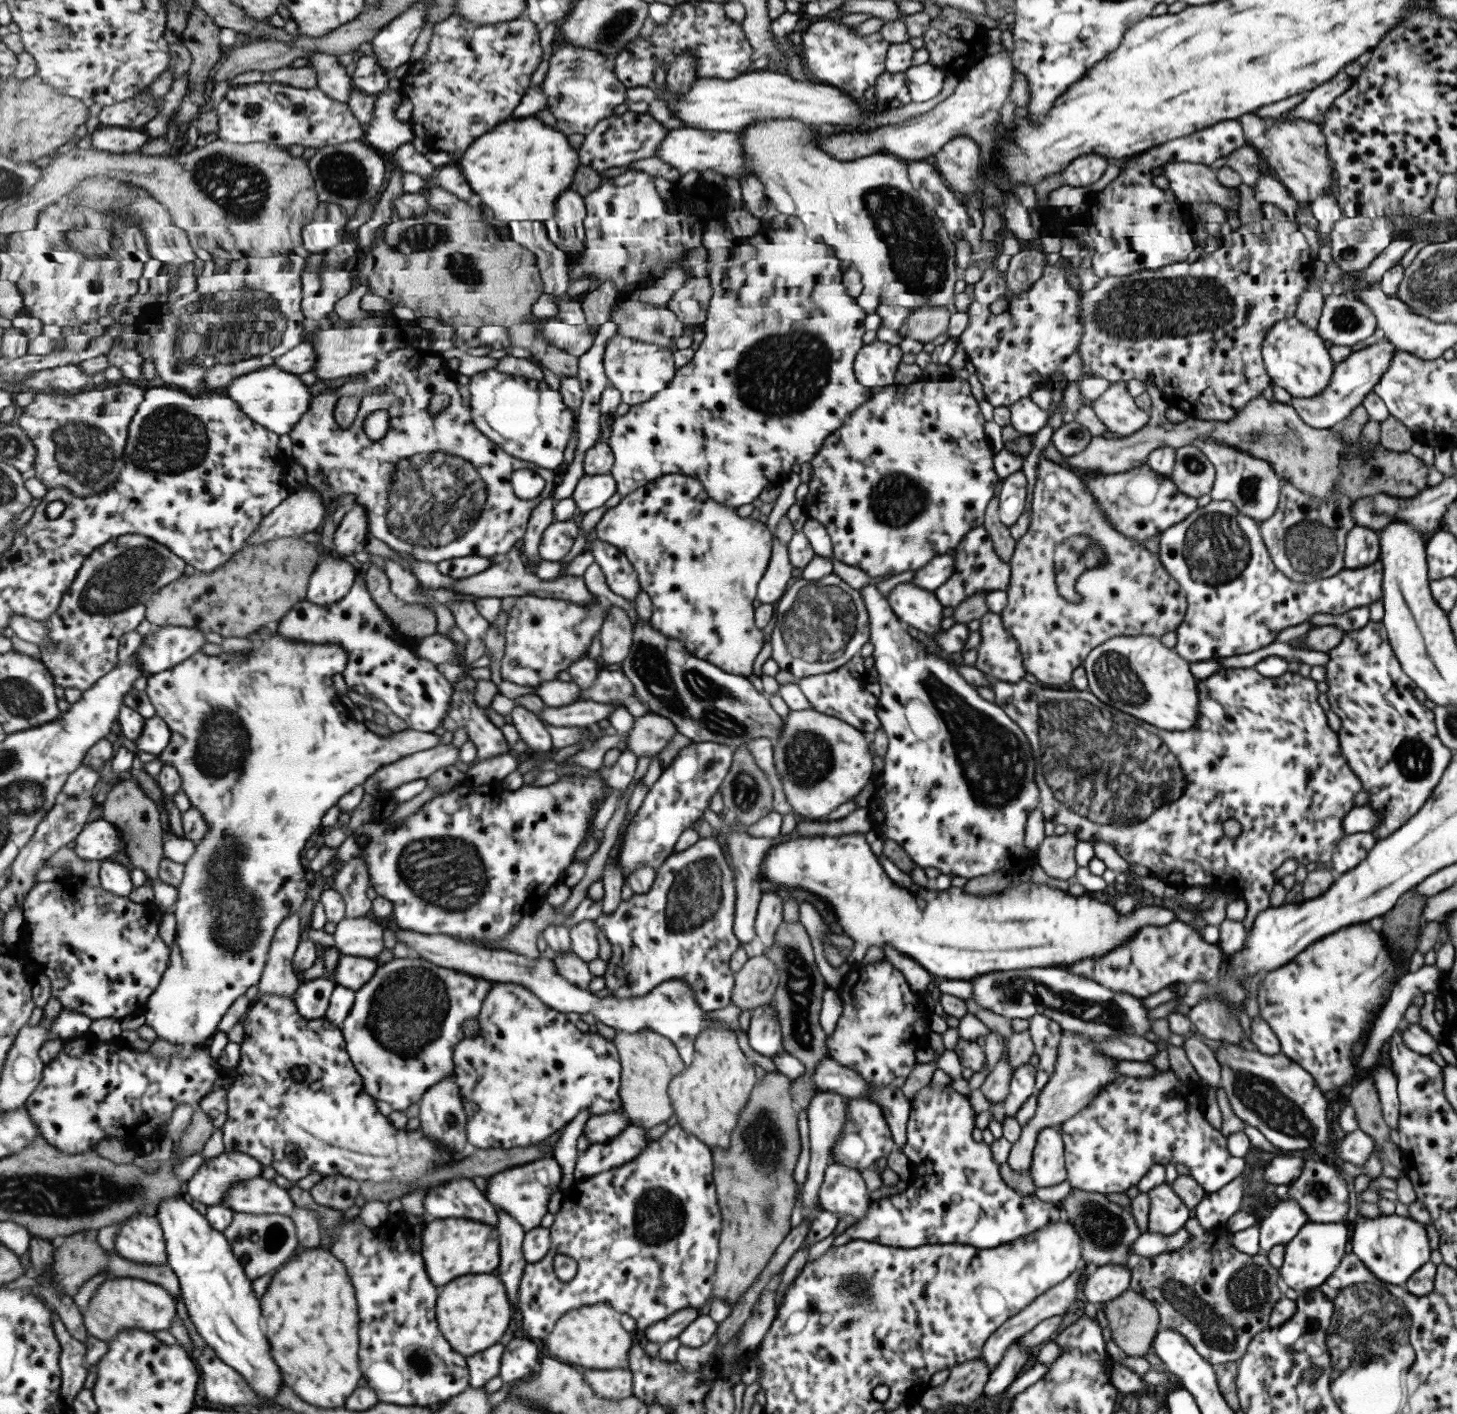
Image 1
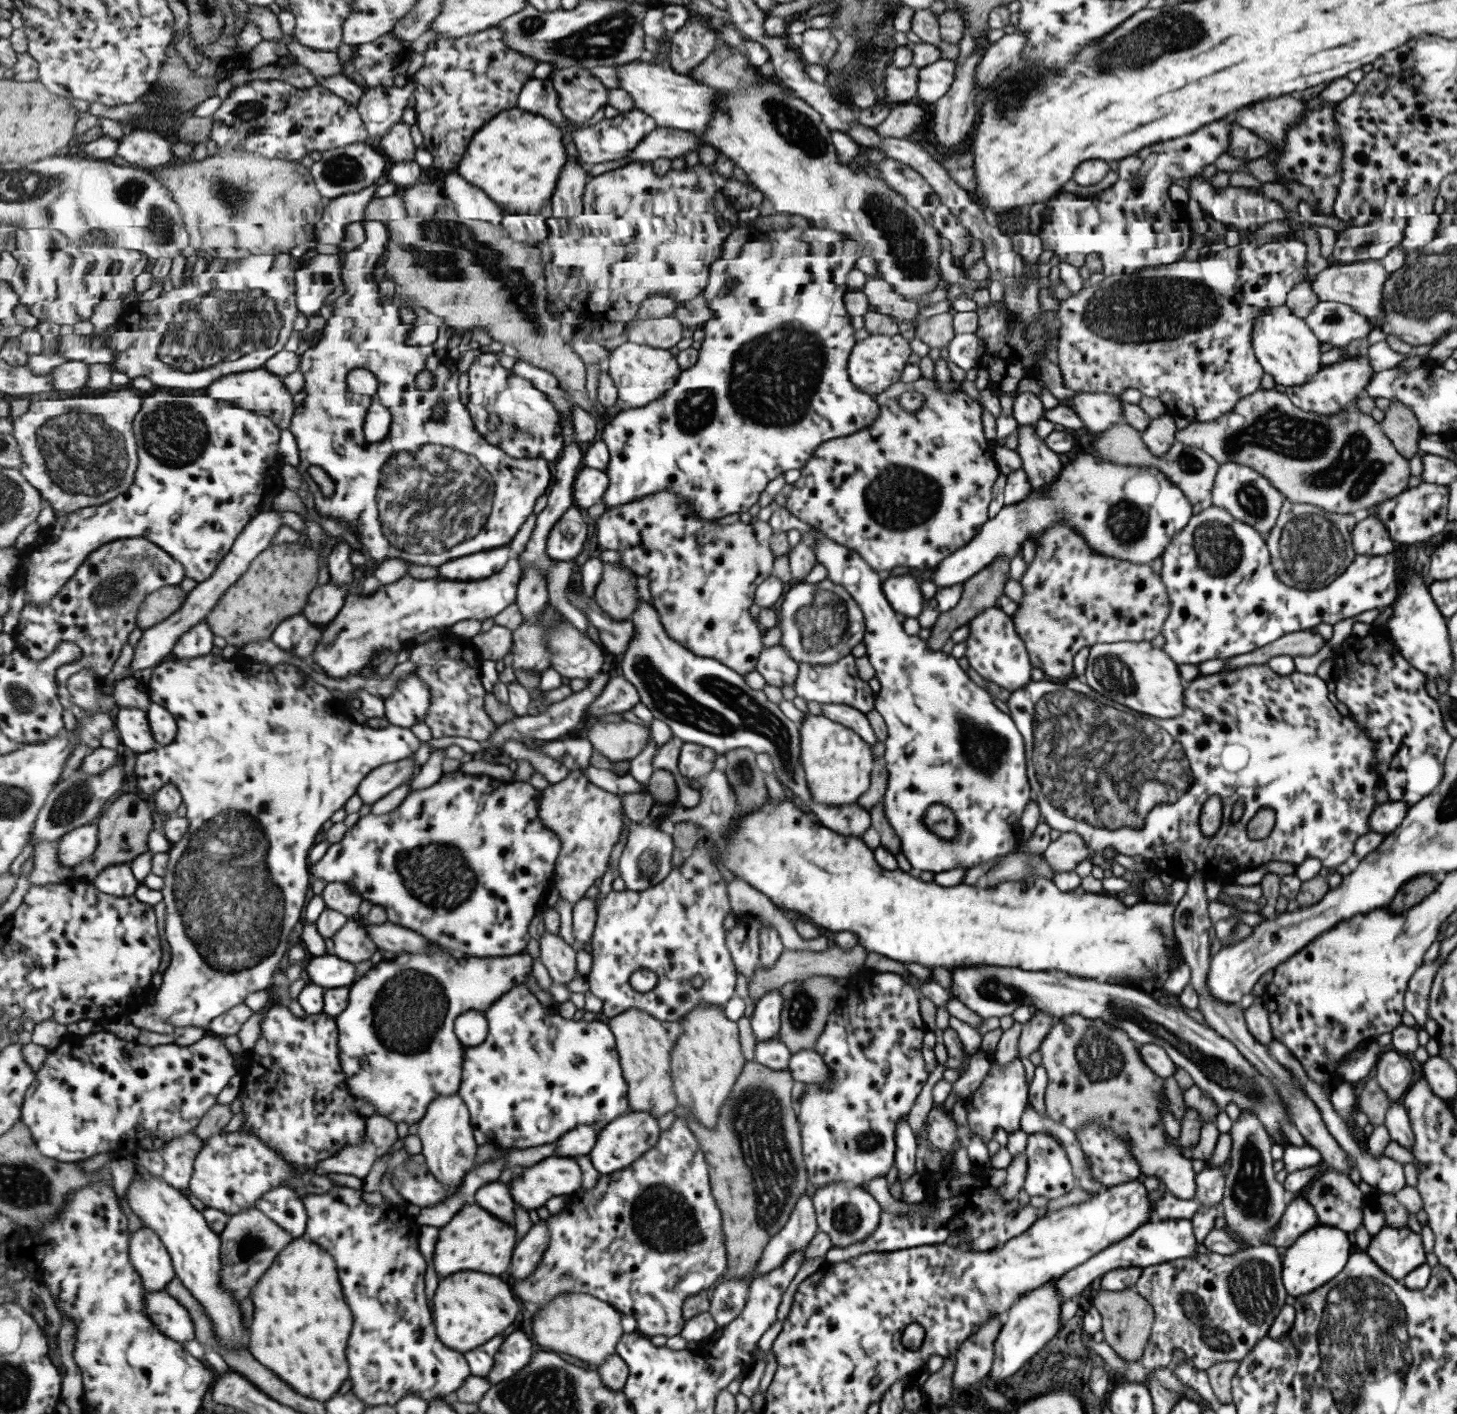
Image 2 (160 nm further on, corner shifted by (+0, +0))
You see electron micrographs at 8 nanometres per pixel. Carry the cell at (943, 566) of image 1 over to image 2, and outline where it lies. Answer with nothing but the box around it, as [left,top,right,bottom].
[931,451,1191,588]

